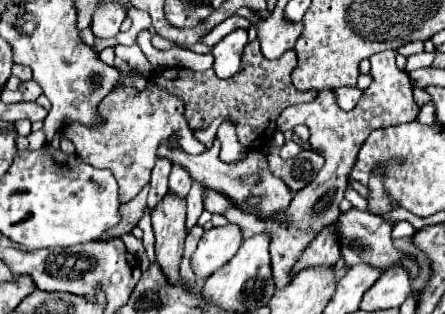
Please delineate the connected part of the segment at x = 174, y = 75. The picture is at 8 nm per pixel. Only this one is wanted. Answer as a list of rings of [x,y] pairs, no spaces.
[[[258,38],[248,42],[246,54],[242,58],[242,68],[228,80],[214,76],[212,68],[206,72],[194,72],[186,68],[166,68],[154,72],[154,82],[168,88],[172,94],[182,96],[186,102],[186,118],[190,128],[208,128],[216,118],[228,118],[234,122],[238,132],[238,142],[248,150],[262,150],[272,142],[276,132],[276,120],[280,112],[288,106],[316,100],[318,92],[298,92],[292,84],[292,72],[298,64],[294,50],[278,60],[266,60],[260,54]]]

